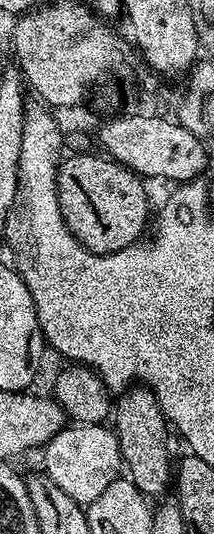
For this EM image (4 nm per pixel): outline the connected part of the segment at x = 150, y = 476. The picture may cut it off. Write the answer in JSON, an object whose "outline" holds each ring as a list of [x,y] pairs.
{"outline":[[[131,387],[125,390],[125,392],[123,392],[121,396],[117,398],[116,408],[113,410],[112,413],[112,421],[115,421],[115,423],[113,422],[112,428],[114,432],[118,435],[120,451],[122,452],[122,464],[124,466],[125,472],[128,474],[128,480],[130,480],[132,484],[136,486],[137,489],[139,489],[140,492],[146,494],[147,498],[155,499],[154,497],[158,496],[158,498],[161,498],[163,496],[163,494],[161,495],[161,493],[164,492],[165,489],[169,487],[169,485],[171,488],[172,485],[172,461],[170,465],[170,433],[172,437],[172,429],[166,420],[166,416],[164,415],[164,411],[160,407],[160,403],[158,402],[156,395],[152,392],[151,389],[145,387]]]}

